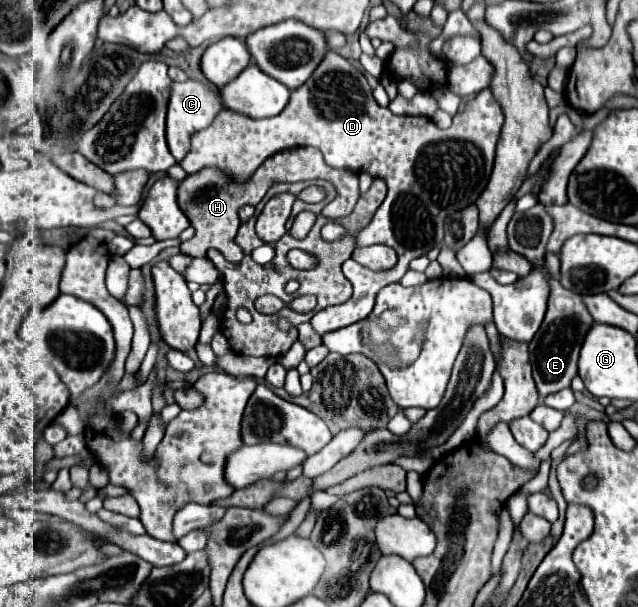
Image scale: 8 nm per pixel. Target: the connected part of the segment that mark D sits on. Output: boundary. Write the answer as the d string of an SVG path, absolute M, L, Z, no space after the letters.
M328 51L328 55L324 57L324 63L320 63L320 67L310 75L310 79L302 87L292 91L292 99L280 115L268 117L268 119L250 119L248 115L236 113L230 109L222 111L216 117L216 121L212 123L212 127L206 127L192 135L190 153L184 157L184 161L180 161L180 165L186 173L196 173L204 167L220 167L234 181L240 183L240 181L250 179L250 175L270 155L284 151L284 149L298 147L298 145L300 147L312 145L322 151L324 161L330 167L350 169L354 173L366 171L366 173L386 181L388 195L386 195L384 203L378 207L372 221L364 229L354 233L354 241L356 241L356 247L368 247L374 243L390 245L398 253L398 265L392 271L374 272L352 258L346 260L342 265L342 271L352 284L352 299L346 301L344 305L326 307L310 319L310 325L314 327L314 331L320 337L324 337L330 331L338 331L342 327L348 327L352 323L366 319L374 307L374 299L376 299L378 291L384 285L398 283L404 277L404 273L408 271L408 265L412 259L426 255L434 247L442 247L442 225L444 225L444 219L448 217L448 213L476 203L476 199L488 185L502 125L504 125L504 113L490 89L480 91L472 101L468 101L466 109L456 113L450 129L436 127L436 123L432 123L428 117L410 117L410 115L398 117L388 107L380 107L374 101L372 89L370 89L366 77L356 67L352 67L348 63L348 59L344 59L342 55L338 55L334 51Z

